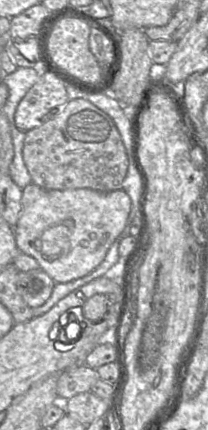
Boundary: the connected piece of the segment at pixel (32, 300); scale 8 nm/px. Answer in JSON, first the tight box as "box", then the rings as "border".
{"box":[16,269,55,308],"border":[[[42,269],[19,271],[16,288],[25,303],[31,308],[43,305],[50,297],[55,282]]]}

